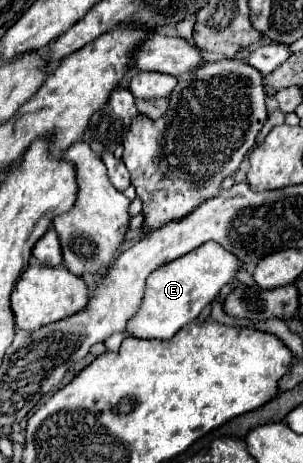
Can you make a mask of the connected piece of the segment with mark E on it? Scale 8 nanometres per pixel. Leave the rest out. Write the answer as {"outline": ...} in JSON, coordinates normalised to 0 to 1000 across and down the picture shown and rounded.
{"outline":[[[680,523],[660,536],[634,540],[627,549],[607,549],[601,557],[548,575],[528,575],[482,605],[469,652],[449,678],[416,700],[409,717],[422,726],[482,734],[568,730],[601,704],[640,695],[667,674],[667,665],[686,661],[719,639],[719,631],[772,605],[785,579],[799,579],[799,566],[713,523]]]}

